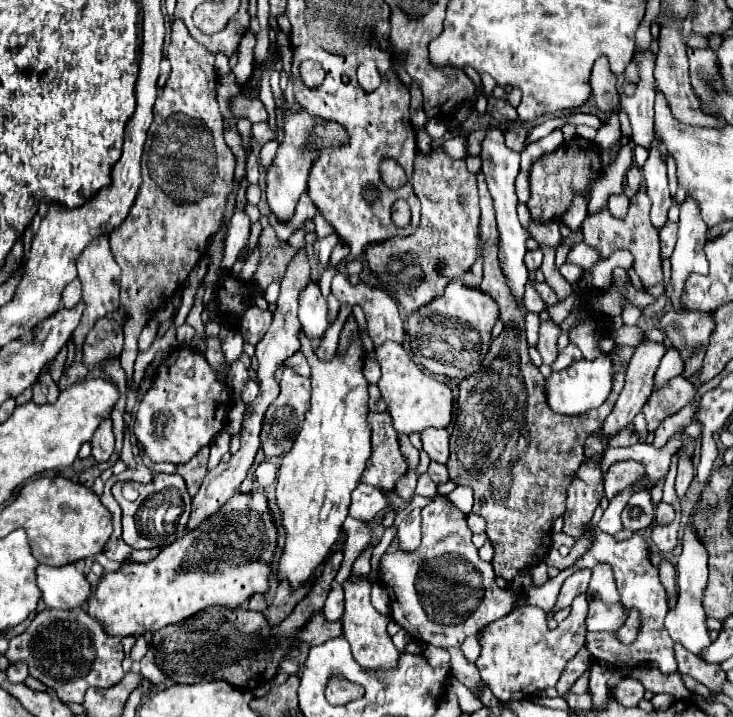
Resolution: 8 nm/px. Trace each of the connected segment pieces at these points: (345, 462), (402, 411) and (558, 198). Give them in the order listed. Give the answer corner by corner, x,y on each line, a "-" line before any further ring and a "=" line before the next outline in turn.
301,329
299,333
301,352
307,358
311,366
311,386
313,386
313,396
311,396
311,408
305,414
305,422
301,432
295,438
295,444
287,456
283,456
279,474
277,474
277,508
281,510
283,516
283,528
285,528
285,546
279,558
279,564
275,568
277,580
289,582
291,592
303,588
309,584
311,576
315,570
325,562
325,558
331,554
333,544
341,536
341,526
347,518
347,506
349,506
349,496
355,490
355,486
361,484
365,464
371,456
371,430
367,426
367,380
363,378
363,354
361,346
363,342
357,340
349,346
345,356
337,356
331,362
319,360
314,353
316,342
310,340
=
383,342
383,346
373,348
375,360
381,366
381,378
377,382
387,412
393,418
393,428
399,434
423,432
425,428
445,428
453,418
453,394
445,382
439,382
435,376
425,374
407,354
399,342
=
579,136
573,142
563,144
555,152
549,152
537,158
535,164
531,166
531,176
529,176
531,198
527,202
527,208
533,220
543,222
543,224
553,222
555,218
561,218
569,210
577,194
591,198
593,186
601,180
601,170
603,170
603,162
601,162
601,154
597,146

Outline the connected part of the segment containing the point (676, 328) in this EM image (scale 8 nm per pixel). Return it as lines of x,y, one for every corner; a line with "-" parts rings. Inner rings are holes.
687,312
687,316
669,316
667,318
665,336
679,350
685,370
683,378
695,376
695,372
703,366
705,350
709,344
709,334
713,332
711,314
703,312

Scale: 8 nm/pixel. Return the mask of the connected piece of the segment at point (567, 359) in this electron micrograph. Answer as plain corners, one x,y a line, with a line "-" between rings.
567,344
559,354
557,354
557,358
555,358
555,362
551,364
551,370
563,370
565,366
569,366
571,362
575,362
575,360
579,360
579,358
583,358
581,356
581,350
575,346
575,344

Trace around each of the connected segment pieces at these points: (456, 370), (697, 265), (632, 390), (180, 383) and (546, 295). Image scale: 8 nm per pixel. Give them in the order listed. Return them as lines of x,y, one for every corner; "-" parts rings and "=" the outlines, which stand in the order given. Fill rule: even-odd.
455,278
445,286
443,296
435,298
427,306
421,306
415,314
409,316
407,332
413,338
413,342
409,342
409,352
413,358
417,358
417,364
431,374
467,378
479,368
479,362
483,362
491,342
491,328
495,326
497,318
497,304
485,292
467,290
467,286
459,278
-
437,320
451,322
445,322
439,328
-
437,332
441,332
441,336
=
691,196
685,198
681,204
681,216
679,216
679,240
675,246
675,252
671,254
671,282
673,282
673,296
671,302
675,308
679,308
679,296
683,292
683,284
689,274
707,274
707,256
703,254
703,246
707,242
705,238
707,224
703,222
699,214
699,206
691,202
=
645,338
645,342
643,342
641,346
635,348
635,354
633,354
633,358
631,358
631,362
629,362
627,376
625,376
625,388
623,388
623,392
619,394
619,398
617,398
617,402
615,402
615,408
611,410
611,414
605,418
605,422
603,422
603,426
601,426
601,438
603,438
603,442
611,440
613,434
617,434
617,432
623,430
627,424
631,424
631,420
641,412
643,404
645,404
647,398
651,396
653,376
655,376
655,372
657,372
657,368
659,368
659,362
661,362
665,350
667,350
665,344
651,342
651,340
647,340
647,338
=
187,346
173,350
165,364
157,368
155,380
135,412
133,432
143,454
147,454
153,464
189,462
223,430
229,400
227,384
197,350
=
534,282
534,287
536,291
541,295
541,298
544,300
544,302
548,303
548,306
557,304
557,296
555,296
555,292
553,292
553,290
547,285
546,282

